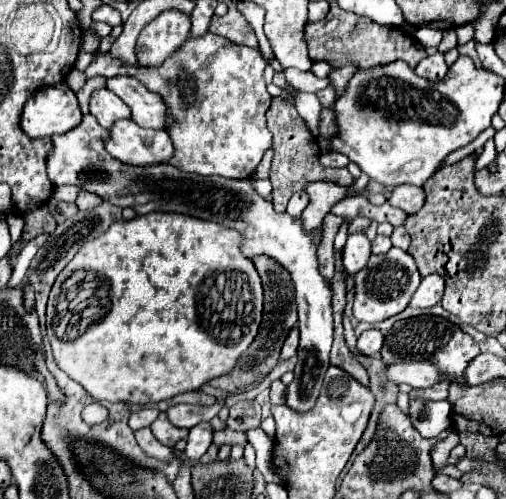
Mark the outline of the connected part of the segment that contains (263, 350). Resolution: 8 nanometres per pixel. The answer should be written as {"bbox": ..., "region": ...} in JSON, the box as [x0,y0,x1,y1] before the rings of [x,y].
{"bbox":[209,257,297,391],"region":[[[253,257],[251,259],[261,281],[263,281],[263,321],[259,325],[259,335],[255,341],[247,347],[247,353],[239,357],[239,365],[231,373],[225,373],[225,377],[217,377],[209,385],[225,389],[225,391],[235,391],[237,387],[249,385],[257,381],[261,375],[267,375],[279,361],[281,347],[285,343],[287,333],[295,327],[297,323],[297,309],[295,309],[295,287],[291,285],[291,277],[287,269],[283,269],[277,261],[271,261],[271,257]]]}

